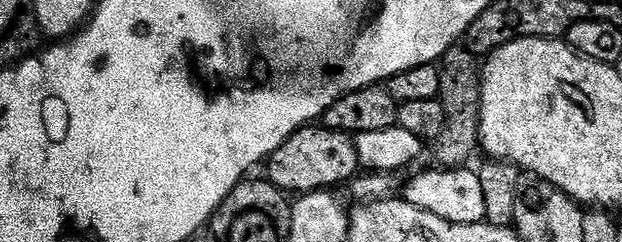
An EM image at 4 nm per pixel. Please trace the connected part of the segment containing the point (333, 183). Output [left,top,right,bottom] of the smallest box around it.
[266,126,362,194]

